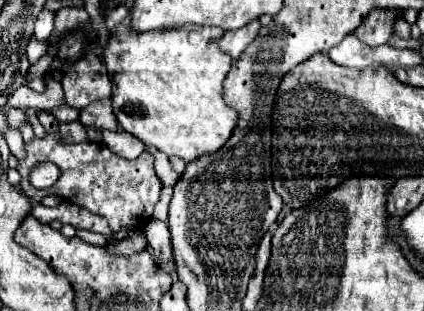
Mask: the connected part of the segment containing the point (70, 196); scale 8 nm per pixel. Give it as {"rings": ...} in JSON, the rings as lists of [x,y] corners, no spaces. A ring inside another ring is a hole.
{"rings":[[[47,134],[45,138],[33,138],[25,142],[25,158],[17,164],[17,172],[21,174],[21,190],[27,194],[33,204],[39,204],[43,196],[57,194],[59,198],[67,198],[69,202],[107,218],[109,228],[113,232],[121,228],[143,228],[153,214],[153,208],[159,200],[161,180],[153,168],[153,156],[143,152],[137,160],[111,160],[113,152],[103,142],[79,142],[79,144],[63,144],[59,134]],[[39,162],[53,162],[59,166],[59,180],[45,188],[37,190],[29,182],[29,172]]]}

